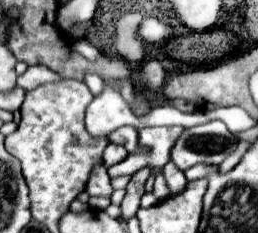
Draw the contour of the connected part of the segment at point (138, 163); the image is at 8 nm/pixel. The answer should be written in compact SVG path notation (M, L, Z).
M182 126L171 128L143 128L139 130L139 144L141 148L129 154L123 162L109 166L109 178L117 176L131 176L137 170L149 168L163 168L171 160L171 146L179 134L184 131Z

